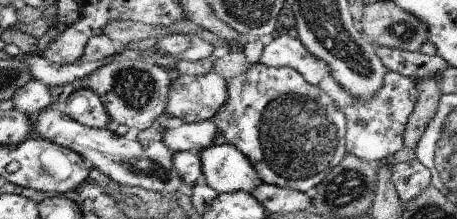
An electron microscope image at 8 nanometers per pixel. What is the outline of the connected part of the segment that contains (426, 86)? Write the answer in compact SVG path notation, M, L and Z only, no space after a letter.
M431 76L416 77L415 85L419 90L419 101L410 113L405 131L403 132L403 146L415 149L428 121L437 111L441 91L438 89L436 79Z

